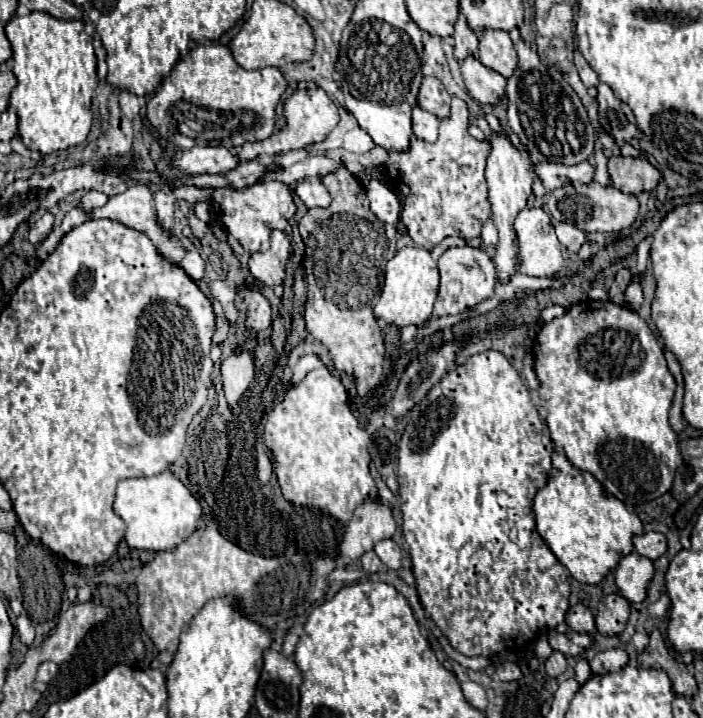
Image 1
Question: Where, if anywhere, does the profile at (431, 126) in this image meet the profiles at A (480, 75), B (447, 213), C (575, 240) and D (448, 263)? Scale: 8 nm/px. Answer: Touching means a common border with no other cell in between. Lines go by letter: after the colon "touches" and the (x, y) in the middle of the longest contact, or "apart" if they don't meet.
A: apart
B: touches (425, 140)
C: apart
D: apart

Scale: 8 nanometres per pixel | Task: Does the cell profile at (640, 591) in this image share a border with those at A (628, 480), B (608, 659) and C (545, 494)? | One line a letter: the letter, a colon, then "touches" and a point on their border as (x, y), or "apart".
A: apart
B: apart
C: touches (621, 559)

